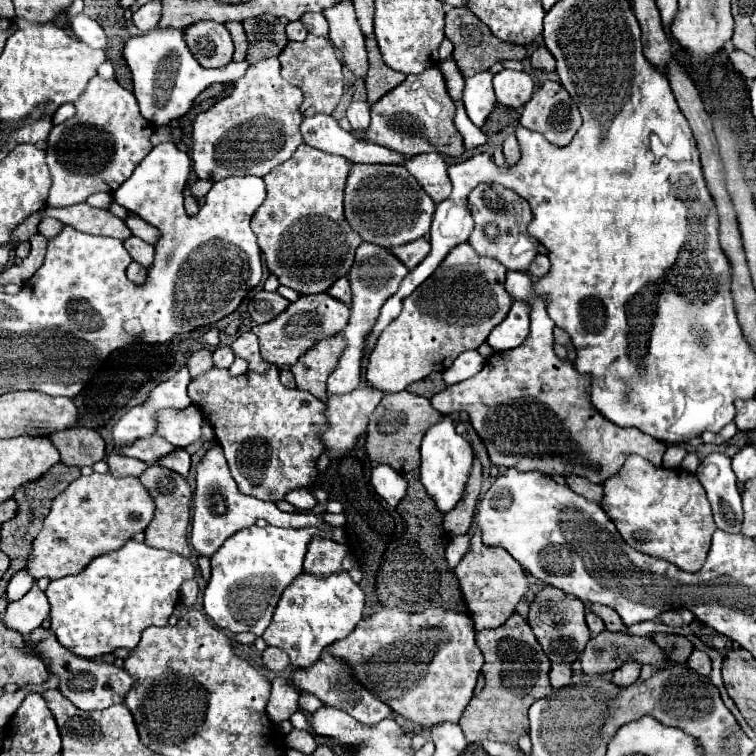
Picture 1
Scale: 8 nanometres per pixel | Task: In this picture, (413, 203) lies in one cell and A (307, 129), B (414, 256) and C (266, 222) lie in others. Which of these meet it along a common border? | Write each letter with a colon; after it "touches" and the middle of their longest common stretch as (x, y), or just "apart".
A: touches (377, 163)
B: touches (407, 243)
C: touches (343, 207)

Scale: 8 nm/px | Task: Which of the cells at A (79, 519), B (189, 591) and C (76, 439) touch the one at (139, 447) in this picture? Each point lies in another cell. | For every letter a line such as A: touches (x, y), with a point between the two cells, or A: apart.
A: apart
B: apart
C: apart

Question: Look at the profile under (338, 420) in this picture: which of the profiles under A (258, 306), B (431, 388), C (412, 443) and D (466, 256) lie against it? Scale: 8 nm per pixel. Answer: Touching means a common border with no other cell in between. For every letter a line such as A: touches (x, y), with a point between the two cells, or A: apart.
A: apart
B: apart
C: touches (372, 413)
D: touches (375, 387)

